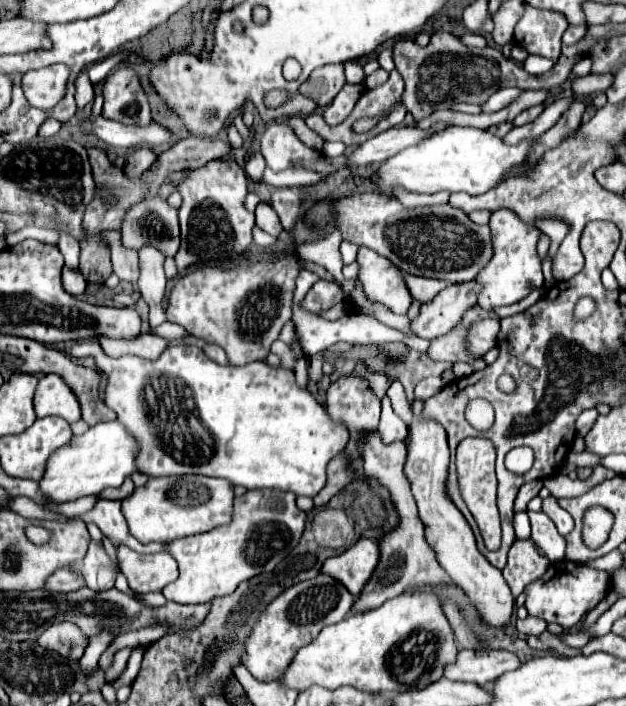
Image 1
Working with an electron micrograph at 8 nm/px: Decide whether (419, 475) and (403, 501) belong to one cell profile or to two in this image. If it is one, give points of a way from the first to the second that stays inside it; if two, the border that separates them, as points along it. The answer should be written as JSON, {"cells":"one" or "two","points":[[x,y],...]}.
{"cells":"two","points":[[407,446],[405,474],[410,480],[411,492],[415,497],[420,519],[425,527],[425,536],[432,548]]}

